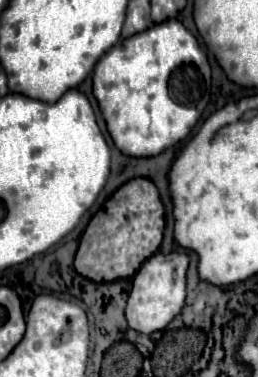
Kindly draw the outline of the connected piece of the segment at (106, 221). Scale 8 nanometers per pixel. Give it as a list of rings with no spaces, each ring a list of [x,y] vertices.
[[[143,177],[127,181],[89,221],[75,255],[75,271],[95,283],[131,279],[143,261],[159,249],[165,229],[163,215],[165,211],[153,181]]]

